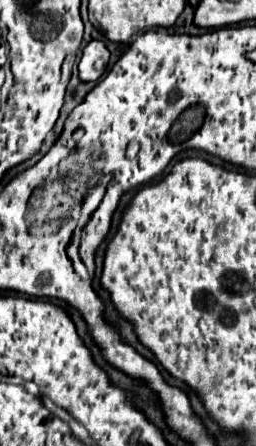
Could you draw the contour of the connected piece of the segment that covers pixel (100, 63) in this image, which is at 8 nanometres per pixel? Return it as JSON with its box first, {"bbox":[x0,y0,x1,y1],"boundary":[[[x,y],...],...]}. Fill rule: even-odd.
{"bbox":[79,41,109,81],"boundary":[[[89,41],[79,61],[81,81],[97,81],[105,73],[109,63],[109,51],[103,41]]]}

